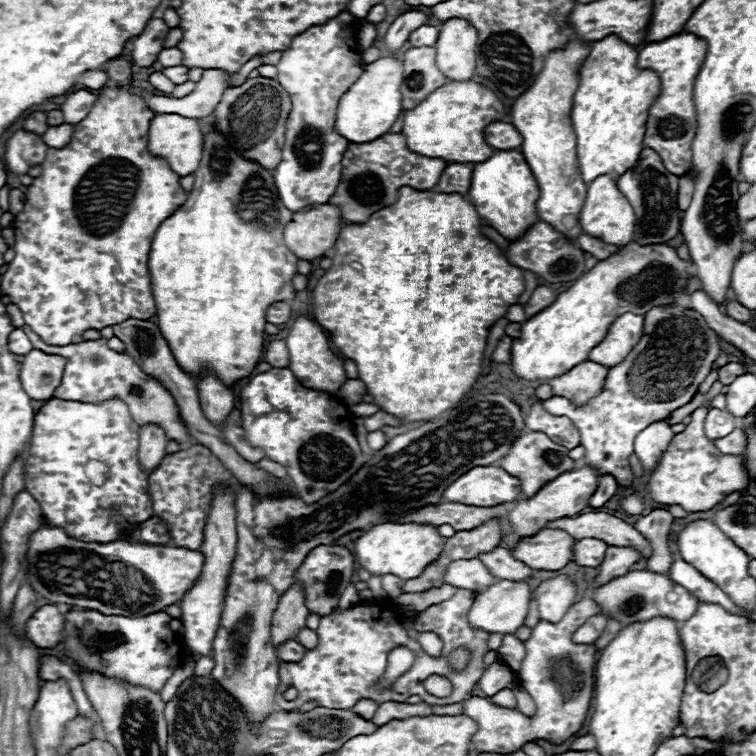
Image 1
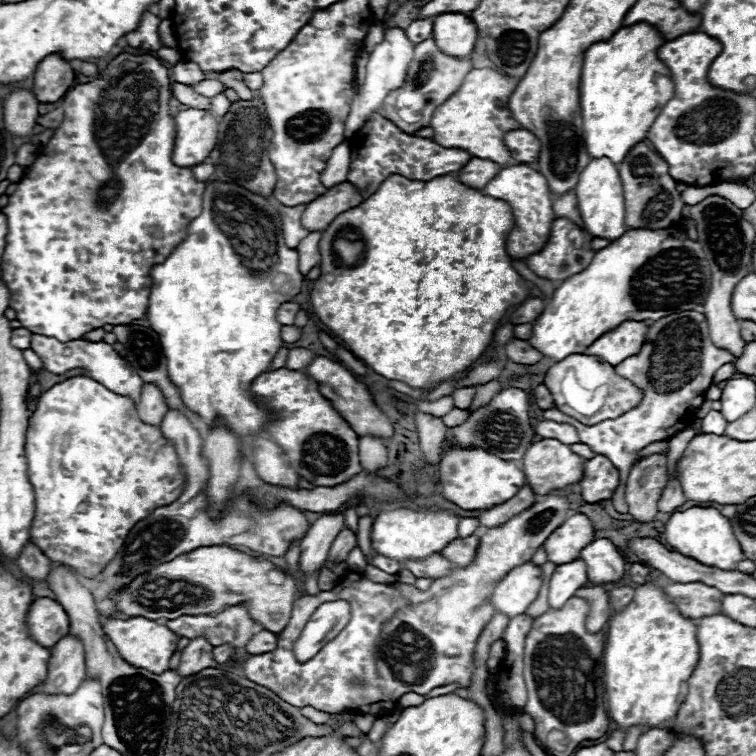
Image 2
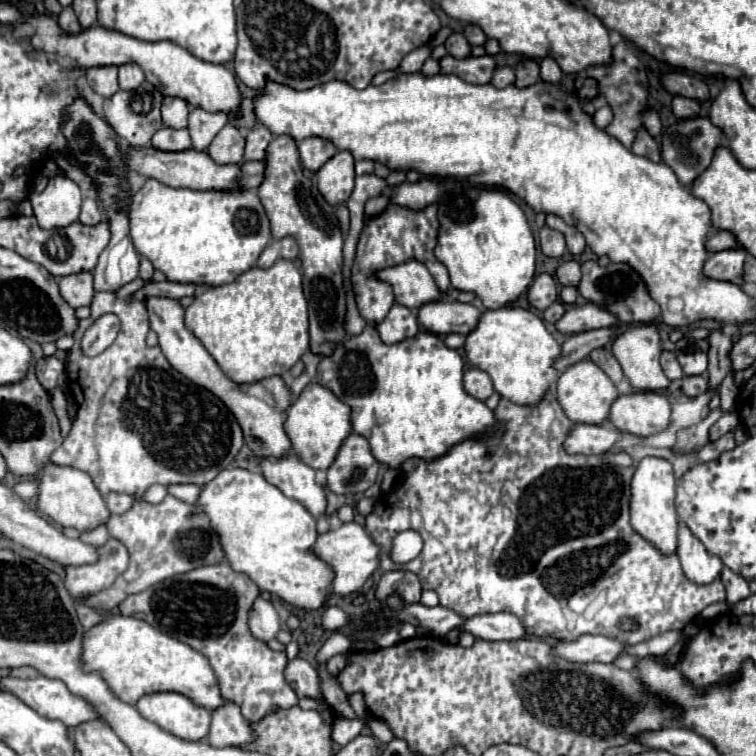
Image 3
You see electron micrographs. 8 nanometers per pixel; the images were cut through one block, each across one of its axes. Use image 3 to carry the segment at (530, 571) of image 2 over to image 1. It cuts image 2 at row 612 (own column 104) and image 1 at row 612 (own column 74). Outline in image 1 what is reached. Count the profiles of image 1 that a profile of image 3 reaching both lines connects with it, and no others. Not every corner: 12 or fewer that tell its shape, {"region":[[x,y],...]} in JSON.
{"region":[[498,580],[480,592],[468,622],[514,634],[530,610],[526,580]]}

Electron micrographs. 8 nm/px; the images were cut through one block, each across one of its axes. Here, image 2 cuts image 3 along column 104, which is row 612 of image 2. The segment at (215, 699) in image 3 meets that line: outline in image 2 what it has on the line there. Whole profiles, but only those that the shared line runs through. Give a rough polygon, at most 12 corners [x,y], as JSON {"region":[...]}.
{"region":[[658,582],[608,622],[608,716],[674,718],[698,664],[696,622]]}

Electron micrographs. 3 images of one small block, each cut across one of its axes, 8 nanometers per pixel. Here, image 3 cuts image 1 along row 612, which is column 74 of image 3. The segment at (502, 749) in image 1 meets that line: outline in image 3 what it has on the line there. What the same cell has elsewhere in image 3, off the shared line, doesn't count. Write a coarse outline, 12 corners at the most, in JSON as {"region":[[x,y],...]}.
{"region":[[116,538],[96,548],[94,564],[64,566],[72,598],[96,594],[128,568]]}

